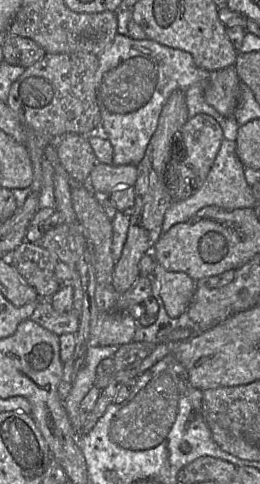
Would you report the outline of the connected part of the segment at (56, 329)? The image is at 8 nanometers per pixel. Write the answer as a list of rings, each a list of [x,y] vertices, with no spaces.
[[[47,299],[38,303],[30,318],[58,336],[76,333],[79,328],[79,316],[74,308],[69,312],[58,312]]]

